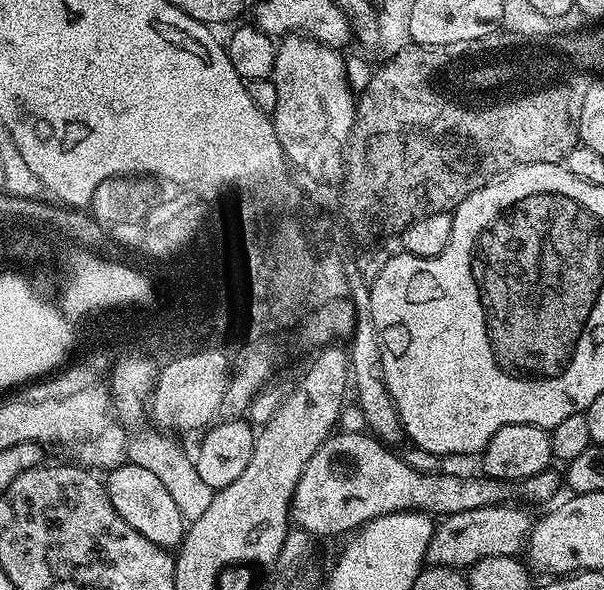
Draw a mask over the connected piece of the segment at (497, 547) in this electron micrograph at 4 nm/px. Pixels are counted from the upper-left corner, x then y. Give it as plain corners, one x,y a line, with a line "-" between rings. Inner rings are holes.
512,504
473,508
448,514
436,525
435,535
427,549
426,561
432,566
469,568
485,556
515,556
527,545
533,517
527,510
-
443,522
443,523
442,523
-
519,550
519,551
518,551

